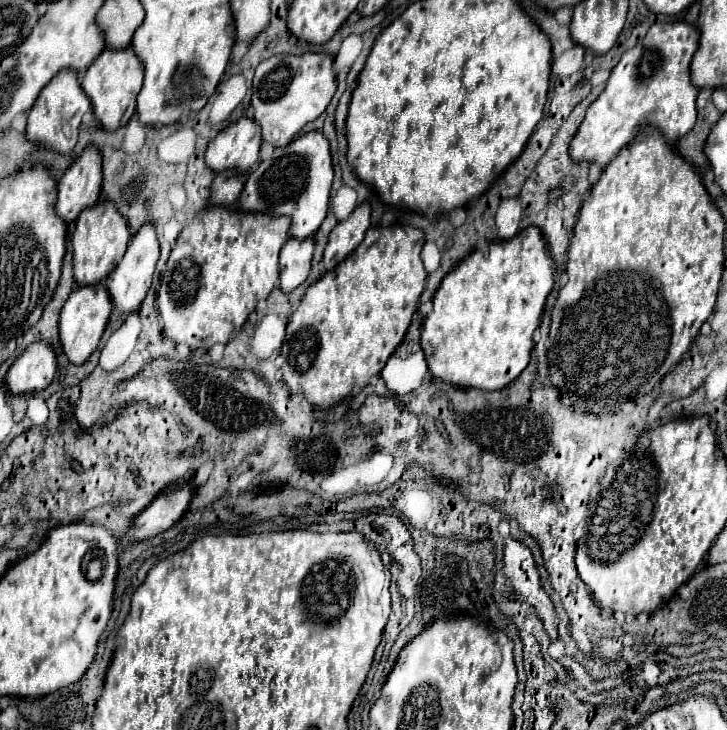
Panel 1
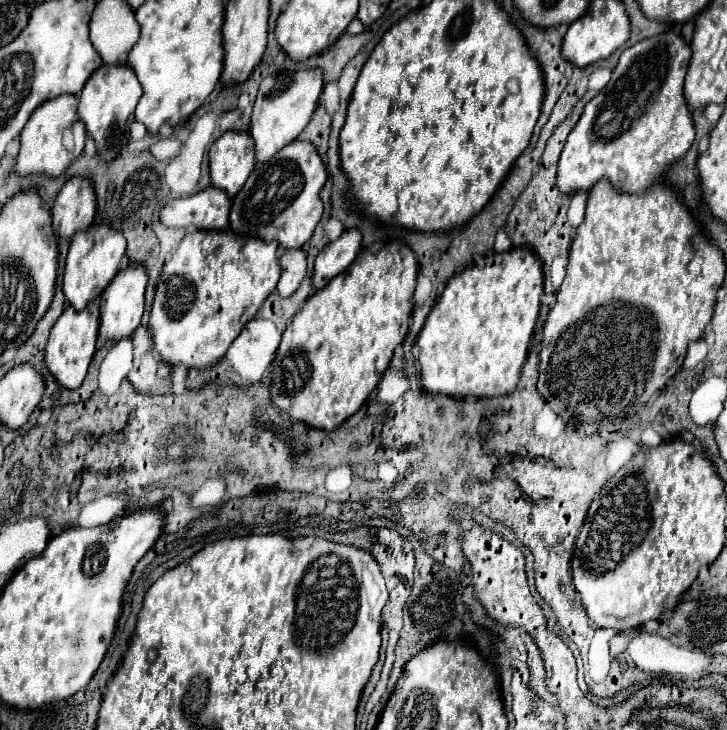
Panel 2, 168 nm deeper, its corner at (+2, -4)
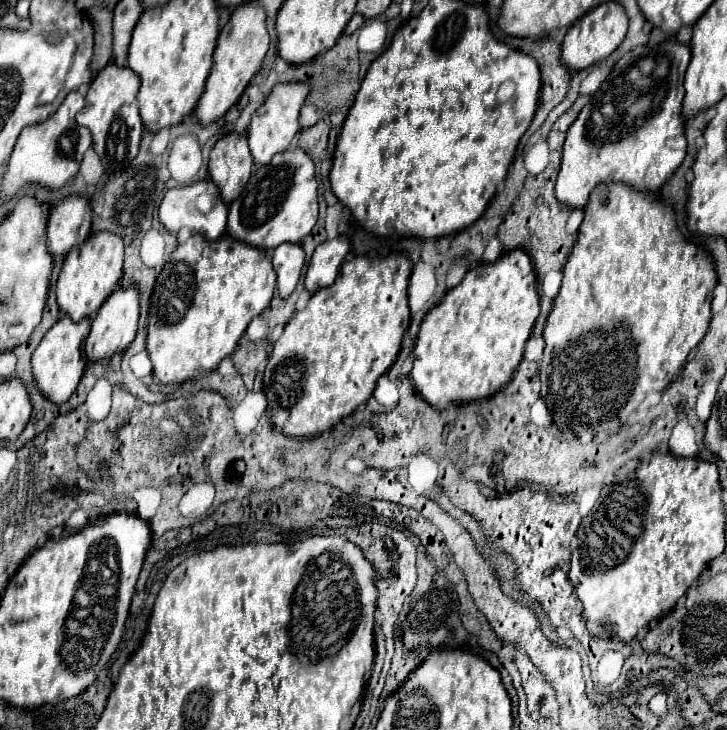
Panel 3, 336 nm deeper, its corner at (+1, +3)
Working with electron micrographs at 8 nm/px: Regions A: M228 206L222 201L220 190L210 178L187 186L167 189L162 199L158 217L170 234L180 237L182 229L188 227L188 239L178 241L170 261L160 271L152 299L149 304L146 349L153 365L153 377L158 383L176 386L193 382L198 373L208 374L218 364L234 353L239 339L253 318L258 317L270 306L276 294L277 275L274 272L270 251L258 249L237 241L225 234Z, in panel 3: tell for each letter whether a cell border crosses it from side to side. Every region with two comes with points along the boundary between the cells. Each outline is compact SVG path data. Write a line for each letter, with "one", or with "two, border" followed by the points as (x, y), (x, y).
A: two, border (188, 233), (199, 233), (209, 239), (215, 239), (225, 234)

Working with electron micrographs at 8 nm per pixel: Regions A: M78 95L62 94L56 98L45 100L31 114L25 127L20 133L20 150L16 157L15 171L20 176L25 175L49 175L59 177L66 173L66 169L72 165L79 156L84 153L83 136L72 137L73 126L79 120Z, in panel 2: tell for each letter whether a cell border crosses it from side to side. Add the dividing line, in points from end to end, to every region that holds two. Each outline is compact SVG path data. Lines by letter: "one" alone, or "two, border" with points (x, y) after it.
A: one

